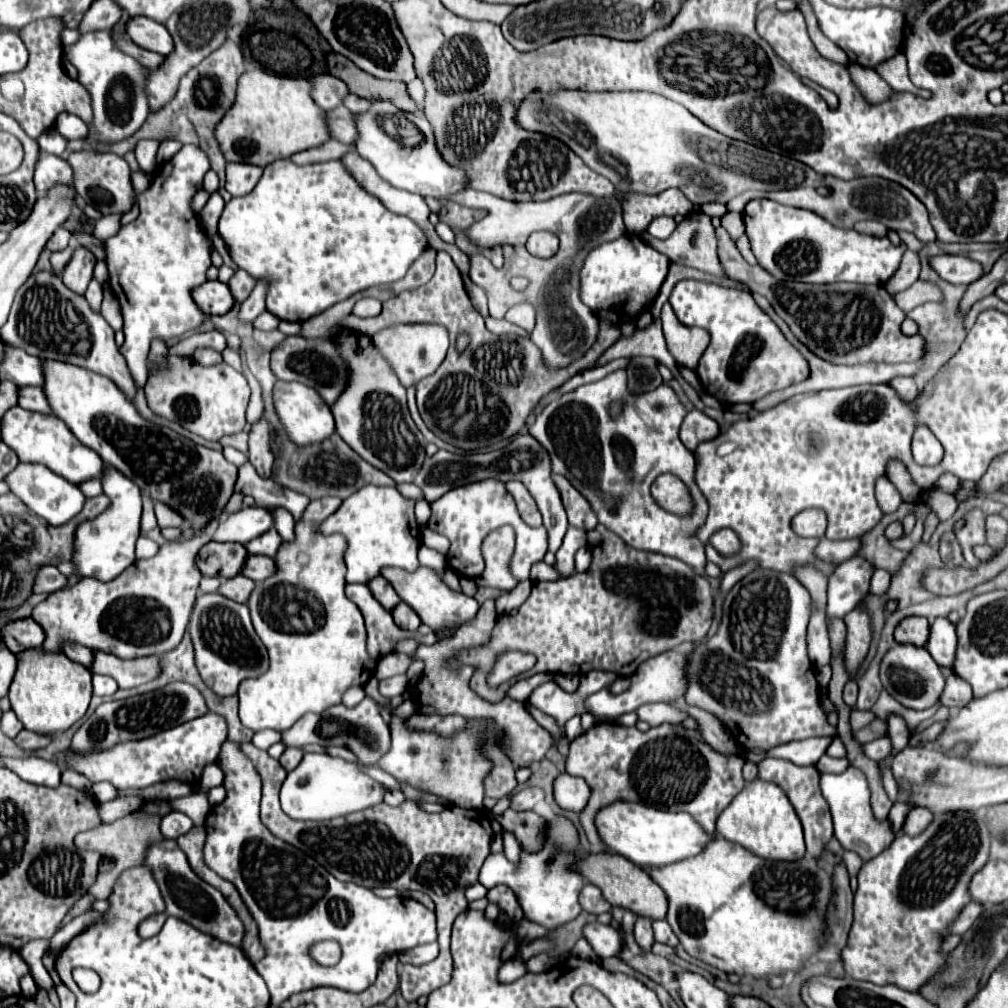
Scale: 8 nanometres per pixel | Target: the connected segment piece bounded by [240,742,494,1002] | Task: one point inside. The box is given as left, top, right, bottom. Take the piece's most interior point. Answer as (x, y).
(441, 854)

